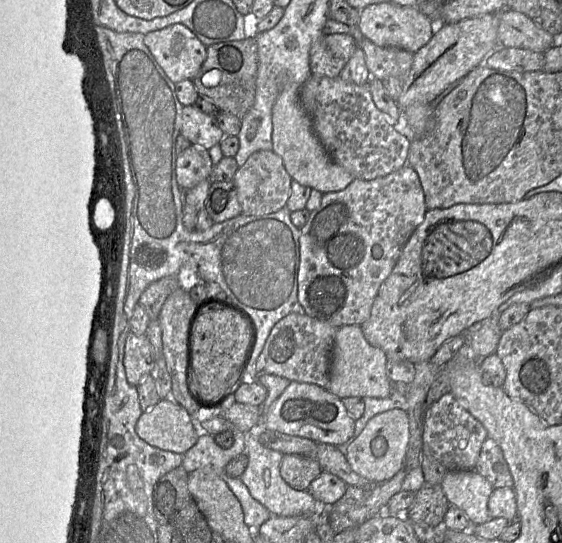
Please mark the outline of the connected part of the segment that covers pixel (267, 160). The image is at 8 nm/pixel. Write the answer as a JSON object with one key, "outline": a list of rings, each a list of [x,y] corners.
{"outline":[[[259,150],[252,153],[240,166],[232,179],[242,213],[249,216],[263,216],[275,213],[284,206],[291,192],[291,176],[286,171],[282,158],[273,150]]]}

